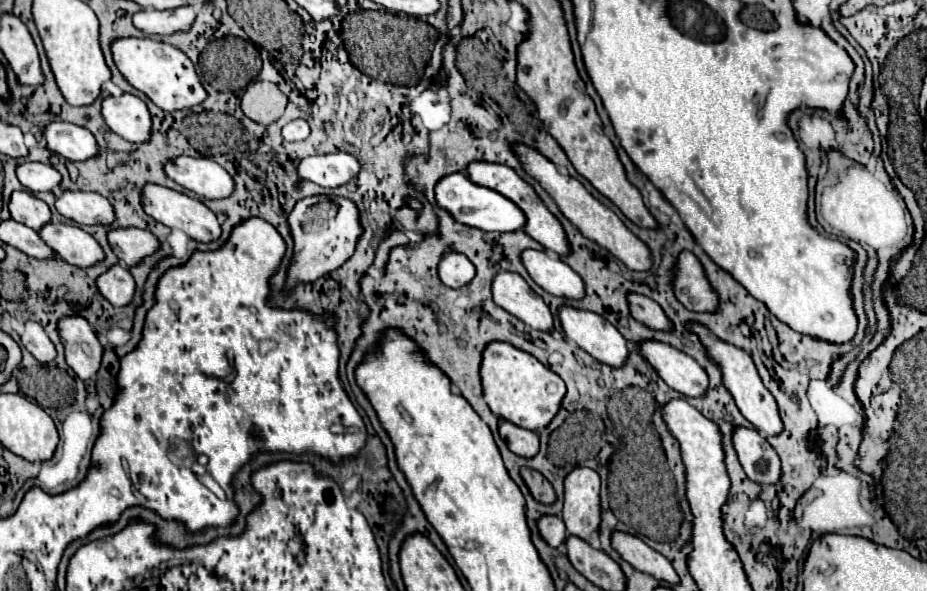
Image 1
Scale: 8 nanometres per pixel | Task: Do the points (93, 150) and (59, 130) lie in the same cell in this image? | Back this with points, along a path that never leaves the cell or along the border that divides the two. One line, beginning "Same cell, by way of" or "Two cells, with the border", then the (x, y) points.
Same cell, by way of (76, 133)

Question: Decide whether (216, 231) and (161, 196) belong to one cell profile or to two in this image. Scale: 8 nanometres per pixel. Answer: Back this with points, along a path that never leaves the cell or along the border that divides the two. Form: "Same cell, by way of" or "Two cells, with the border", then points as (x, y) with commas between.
Same cell, by way of (182, 207)

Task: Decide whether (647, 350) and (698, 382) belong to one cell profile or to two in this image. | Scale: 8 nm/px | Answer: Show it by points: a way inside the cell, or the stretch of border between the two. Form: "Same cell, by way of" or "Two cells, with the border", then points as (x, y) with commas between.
Same cell, by way of (674, 363)

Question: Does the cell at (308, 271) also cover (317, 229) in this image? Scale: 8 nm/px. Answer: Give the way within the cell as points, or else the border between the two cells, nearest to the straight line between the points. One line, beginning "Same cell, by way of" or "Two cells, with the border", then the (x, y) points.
Same cell, by way of (310, 250)

